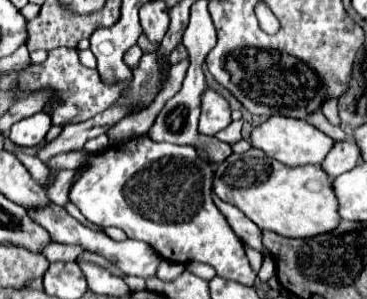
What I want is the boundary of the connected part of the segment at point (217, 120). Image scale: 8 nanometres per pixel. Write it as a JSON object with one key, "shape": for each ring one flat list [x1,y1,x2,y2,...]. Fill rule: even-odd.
{"shape":[[206,89,202,93,202,113,198,121,198,131,204,135,216,135,220,129,230,125,230,107,228,101,216,93,214,89]]}

